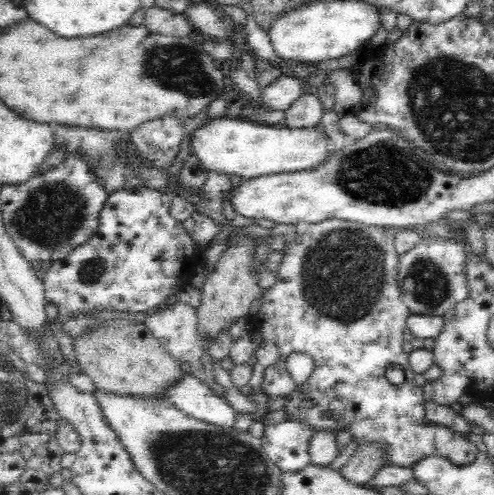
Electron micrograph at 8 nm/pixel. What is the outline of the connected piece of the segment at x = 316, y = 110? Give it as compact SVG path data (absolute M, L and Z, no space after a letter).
M316 93L301 96L288 110L285 110L283 126L288 128L307 129L319 125L324 114L324 107Z

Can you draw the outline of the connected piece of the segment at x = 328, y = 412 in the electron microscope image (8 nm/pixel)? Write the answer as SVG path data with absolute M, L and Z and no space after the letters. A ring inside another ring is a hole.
M338 219L327 220L321 223L304 225L301 227L298 232L299 241L295 245L284 250L279 269L275 273L276 283L262 293L262 304L251 318L253 321L253 328L261 333L263 336L262 340L275 344L280 351L280 358L277 362L265 369L261 391L269 397L276 396L276 398L278 398L278 395L282 395L288 398L288 401L286 402L287 405L283 408L286 410L286 420L294 420L294 422L298 422L302 425L308 425L315 431L330 431L335 435L341 430L348 430L352 435L352 440L354 440L356 444L359 444L358 447L374 443L380 445L380 449L382 449L382 452L380 453L382 453L382 459L384 459L384 466L402 466L402 468L408 468L408 466L412 467L419 460L434 454L441 454L442 456L449 458L454 464L464 466L475 461L477 456L476 446L474 446L474 443L470 442L464 435L454 432L452 429L442 426L441 424L428 421L425 418L425 402L427 400L423 397L422 387L418 387L414 383L415 373L410 368L409 354L405 353L404 348L402 347L402 344L404 344L402 336L404 336L404 330L406 330L407 327L407 318L411 315L411 312L402 302L400 288L398 287L399 254L395 250L395 231L396 230L393 228L366 226L360 223ZM294 352L310 354L312 360L314 360L314 370L312 371L312 374L300 385L295 384L290 373L286 370L286 365L284 365L288 355ZM394 364L405 370L405 380L398 386L390 384L390 382L386 380L386 376L384 376L384 370L386 370L388 366L394 366ZM304 398L311 398L317 405L314 406L314 408L309 408L305 411L300 409L298 404L300 404L300 400L304 400Z

